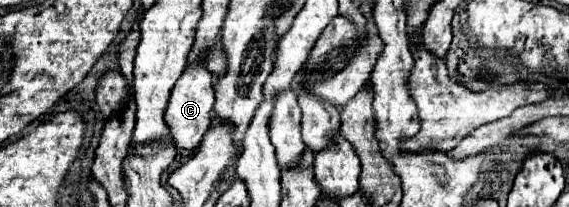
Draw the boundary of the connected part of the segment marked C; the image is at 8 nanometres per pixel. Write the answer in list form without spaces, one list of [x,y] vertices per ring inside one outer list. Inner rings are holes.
[[[193,63],[187,65],[179,81],[175,83],[171,91],[171,99],[165,111],[165,121],[171,125],[171,135],[175,139],[175,145],[179,149],[193,151],[195,145],[199,145],[203,133],[207,131],[207,125],[211,125],[211,113],[213,113],[213,101],[215,101],[215,91],[211,83],[211,73],[207,73],[203,63]]]

